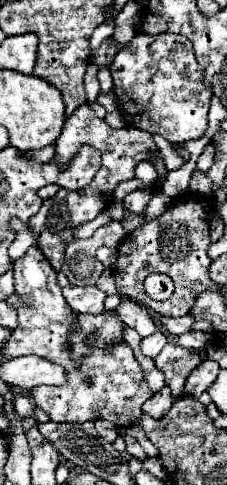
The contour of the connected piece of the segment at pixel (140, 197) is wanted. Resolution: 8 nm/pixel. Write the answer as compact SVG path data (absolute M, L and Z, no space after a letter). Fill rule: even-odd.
M132 191L132 193L128 193L128 195L124 197L122 203L124 203L124 207L126 207L128 211L132 211L132 213L142 213L144 207L148 205L150 197L152 197L150 191Z

